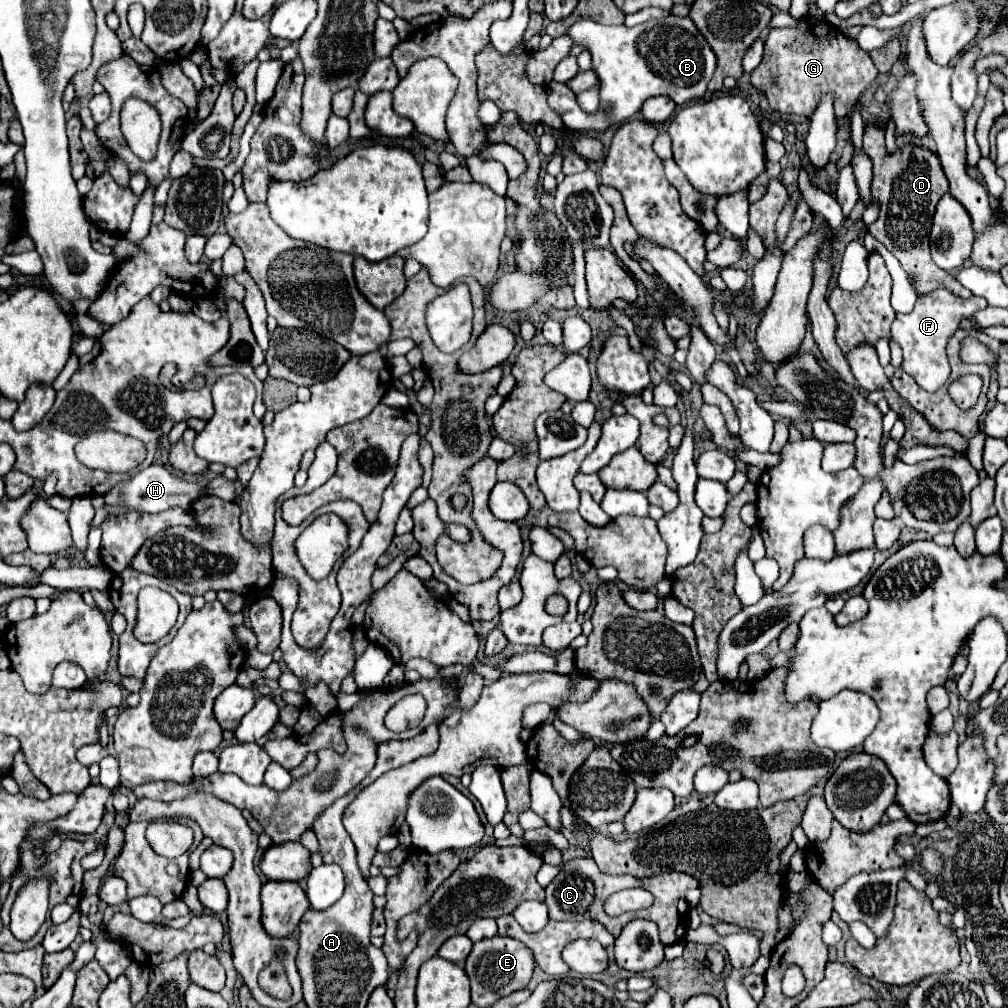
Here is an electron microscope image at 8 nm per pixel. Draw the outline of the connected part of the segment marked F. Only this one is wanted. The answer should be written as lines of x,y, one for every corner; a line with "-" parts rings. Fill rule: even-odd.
936,289
932,293
920,295
916,307
908,315
896,315
892,323
892,339
900,343
904,351
904,371
910,373
916,383
926,391
938,391
950,375
950,363
946,357
946,345
954,331
958,329
962,319
972,321
976,311
986,309
988,303
984,297
962,299
952,293
944,293
944,289

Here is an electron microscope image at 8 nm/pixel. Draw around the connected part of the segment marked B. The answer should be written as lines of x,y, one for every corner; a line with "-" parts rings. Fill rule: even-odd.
668,15
668,17
662,17
662,19
650,19
650,21
646,21
642,25
636,25
636,27
626,27
626,25
604,27
604,25
598,25
594,21
580,21
580,23
574,23
568,29
568,35
574,39
574,43
588,45
588,49
592,53
592,69
596,71
596,75
602,81
600,107
598,107
596,113
592,114
581,111
576,103
575,94
566,84
555,81
549,84
548,104
560,115
567,128
576,131
606,131
612,125
622,123
622,121
630,119
634,113
638,113
642,109
642,103
648,97
666,95
666,97
672,97
676,101
676,105
684,105
688,101
696,101
696,99
700,99
706,93
706,85
712,79
712,73
716,69
714,67
716,65
716,57
714,57
712,49
708,47
706,39
696,29
696,25
692,23
690,17

